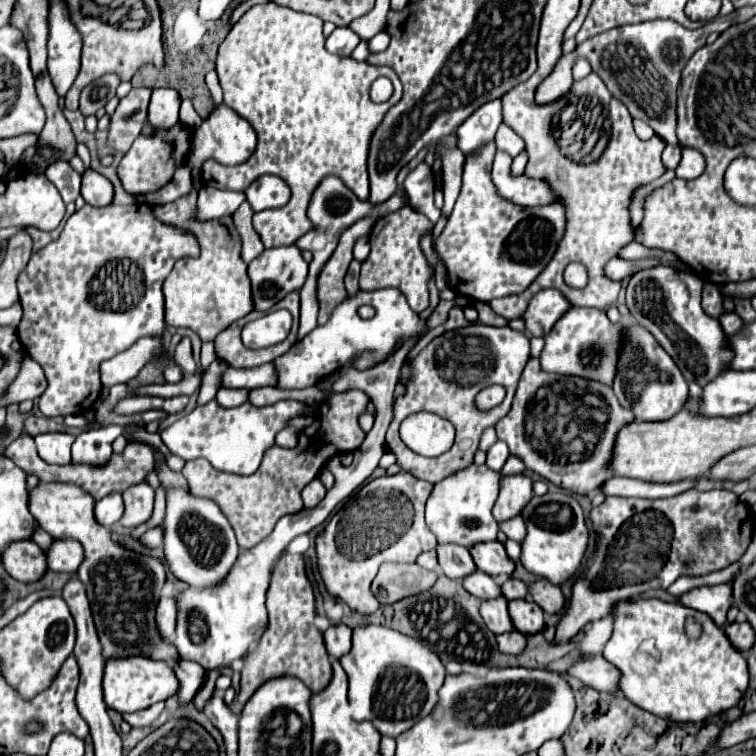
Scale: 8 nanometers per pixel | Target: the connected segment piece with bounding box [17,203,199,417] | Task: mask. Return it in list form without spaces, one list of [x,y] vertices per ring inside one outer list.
[[[147,203],[127,207],[85,205],[67,219],[59,239],[31,255],[27,267],[17,279],[19,299],[23,305],[23,319],[17,327],[17,337],[47,375],[49,387],[39,397],[39,409],[45,417],[83,415],[85,411],[91,411],[101,395],[101,361],[129,349],[145,335],[163,333],[165,319],[161,287],[175,261],[183,255],[199,255],[195,237],[175,227],[165,227],[165,223],[155,219],[153,207]]]

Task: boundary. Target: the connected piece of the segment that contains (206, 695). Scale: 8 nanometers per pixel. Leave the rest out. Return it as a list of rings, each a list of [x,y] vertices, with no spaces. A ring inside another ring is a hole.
[[[217,668],[211,671],[209,675],[207,675],[207,679],[205,679],[205,685],[201,687],[201,691],[195,695],[195,707],[199,709],[199,711],[203,711],[203,707],[205,707],[205,703],[213,697],[213,691],[215,691],[215,682],[217,678],[221,675],[221,668]]]

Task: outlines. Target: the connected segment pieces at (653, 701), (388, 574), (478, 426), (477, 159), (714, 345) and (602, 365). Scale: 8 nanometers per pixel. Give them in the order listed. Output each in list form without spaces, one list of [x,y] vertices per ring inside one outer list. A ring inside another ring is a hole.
[[[629,599],[613,605],[613,635],[603,649],[603,657],[621,673],[619,693],[633,705],[671,721],[705,721],[729,707],[735,707],[749,685],[747,661],[737,651],[725,633],[709,619],[709,615],[693,611],[681,603],[667,603],[661,599]],[[685,617],[695,617],[701,625],[701,637],[689,639],[685,635]]]
[[[383,563],[373,579],[371,591],[381,603],[395,603],[403,597],[427,591],[437,581],[435,571],[427,571],[415,563]]]
[[[473,323],[463,329],[447,331],[441,337],[433,339],[413,361],[413,381],[409,383],[403,397],[395,401],[395,419],[387,429],[387,449],[397,455],[397,463],[403,471],[411,473],[417,479],[437,483],[447,475],[455,473],[473,463],[473,455],[479,445],[479,437],[487,427],[493,427],[501,417],[505,417],[511,409],[511,401],[523,373],[525,363],[529,361],[529,335],[515,331],[511,327],[489,327],[481,323]],[[487,385],[503,385],[507,395],[503,403],[487,413],[475,407],[475,395]],[[419,411],[435,413],[443,419],[449,419],[455,429],[455,445],[439,457],[419,457],[415,455],[399,437],[401,421]]]
[[[493,141],[465,155],[461,193],[445,229],[433,245],[445,263],[449,289],[483,303],[525,291],[551,261],[565,231],[565,209],[561,203],[517,207],[497,197],[489,175],[493,155]]]
[[[661,265],[639,271],[629,279],[627,307],[633,319],[653,333],[659,345],[673,357],[683,377],[705,387],[725,369],[733,359],[733,353],[725,347],[725,333],[721,331],[719,321],[705,315],[701,309],[701,287],[703,283],[699,277]]]
[[[571,307],[555,325],[549,335],[545,335],[545,349],[541,353],[541,367],[549,373],[559,375],[581,375],[611,385],[615,377],[615,361],[621,347],[623,325],[613,325],[605,311]]]

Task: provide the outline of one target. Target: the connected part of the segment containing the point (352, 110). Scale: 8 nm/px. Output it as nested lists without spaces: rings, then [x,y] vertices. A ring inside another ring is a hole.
[[[265,3],[249,9],[229,31],[225,41],[219,45],[217,53],[217,77],[223,89],[223,103],[245,117],[257,133],[257,149],[241,165],[225,167],[217,161],[205,161],[201,179],[205,186],[231,191],[245,191],[259,175],[277,175],[281,179],[303,179],[303,193],[291,193],[291,199],[285,207],[257,212],[253,217],[253,227],[259,233],[265,247],[293,245],[301,235],[305,235],[313,225],[307,219],[307,205],[325,175],[335,175],[345,181],[345,185],[361,199],[369,197],[369,179],[367,179],[367,155],[369,155],[369,137],[379,127],[385,111],[401,101],[403,89],[401,81],[391,67],[373,67],[365,61],[355,61],[349,57],[331,55],[325,51],[323,21],[309,13],[297,13],[287,7]],[[377,77],[389,77],[393,83],[393,95],[387,103],[373,103],[369,99],[369,87]]]

